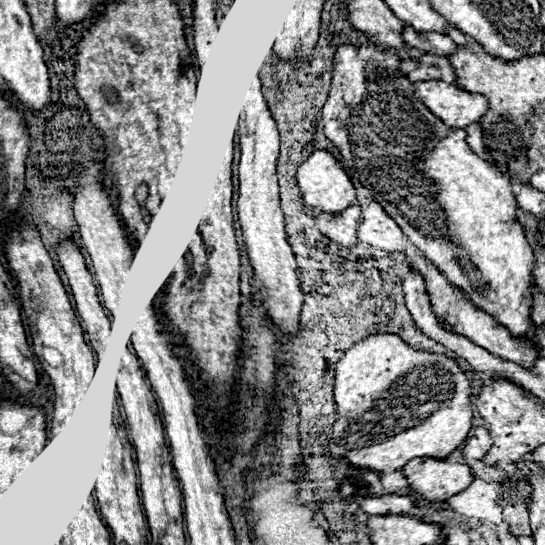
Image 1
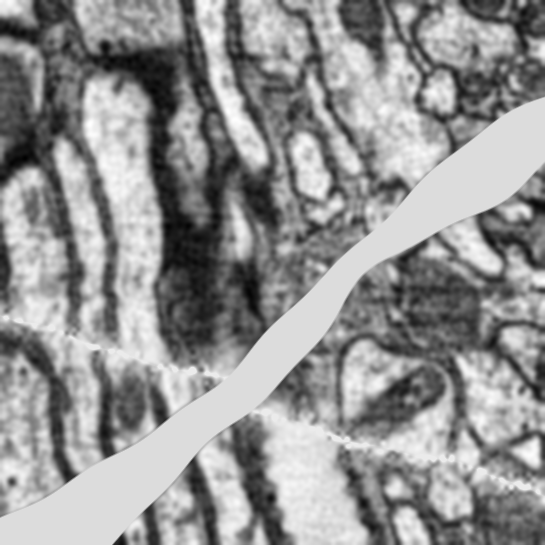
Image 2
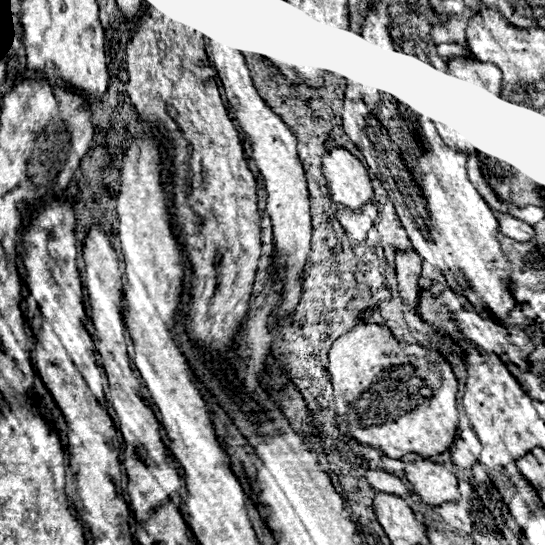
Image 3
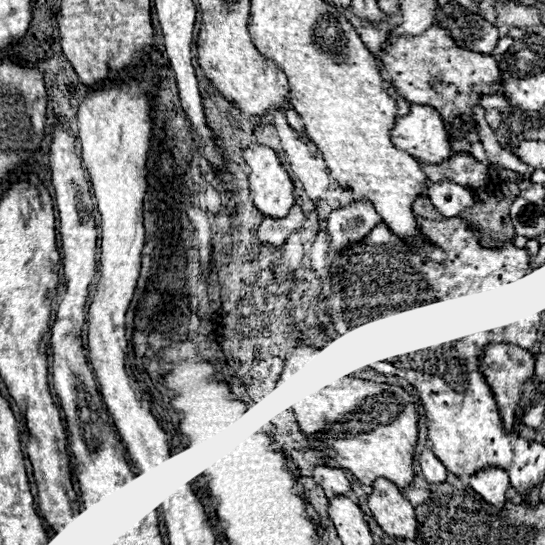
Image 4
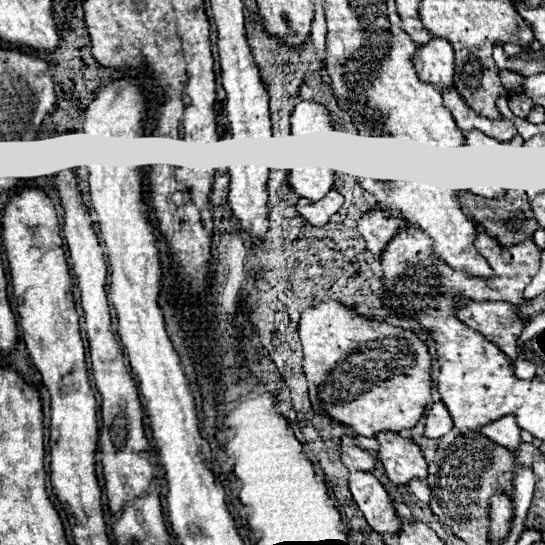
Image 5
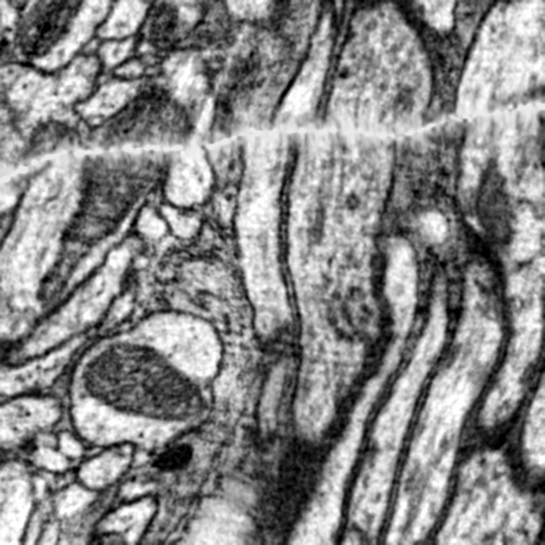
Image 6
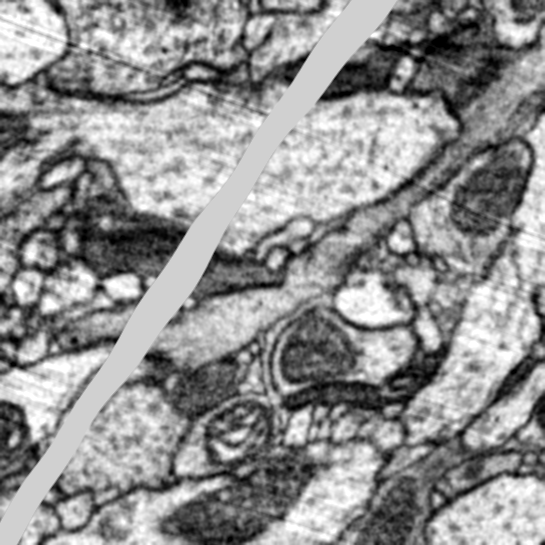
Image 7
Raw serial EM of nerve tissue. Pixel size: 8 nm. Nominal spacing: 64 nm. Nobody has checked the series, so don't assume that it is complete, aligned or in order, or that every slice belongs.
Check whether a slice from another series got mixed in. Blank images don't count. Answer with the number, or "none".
7

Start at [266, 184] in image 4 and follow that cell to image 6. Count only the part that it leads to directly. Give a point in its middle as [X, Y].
[189, 178]

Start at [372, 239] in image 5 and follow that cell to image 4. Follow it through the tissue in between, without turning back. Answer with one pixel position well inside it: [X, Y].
[348, 225]

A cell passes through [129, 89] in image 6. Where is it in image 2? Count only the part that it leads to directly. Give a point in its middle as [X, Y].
[439, 94]

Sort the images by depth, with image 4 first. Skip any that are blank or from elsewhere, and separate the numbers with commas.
4, 2, 5, 3, 1, 6

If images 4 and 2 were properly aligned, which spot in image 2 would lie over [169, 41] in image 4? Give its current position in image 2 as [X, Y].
[199, 20]

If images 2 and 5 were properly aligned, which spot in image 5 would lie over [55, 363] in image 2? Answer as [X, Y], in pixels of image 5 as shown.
[47, 375]

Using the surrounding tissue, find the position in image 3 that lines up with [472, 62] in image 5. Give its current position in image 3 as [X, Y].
[518, 87]

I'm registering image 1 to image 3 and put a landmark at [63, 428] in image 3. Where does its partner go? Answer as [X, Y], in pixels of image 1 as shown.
[53, 402]

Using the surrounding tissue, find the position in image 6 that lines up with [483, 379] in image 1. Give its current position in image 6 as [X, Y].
[56, 380]

